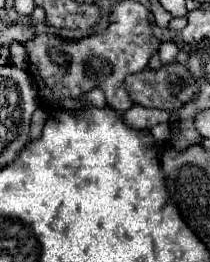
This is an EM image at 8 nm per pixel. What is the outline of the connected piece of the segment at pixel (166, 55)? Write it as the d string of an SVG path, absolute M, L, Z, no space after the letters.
M168 41L168 43L162 43L162 45L160 45L158 53L160 53L162 63L170 63L170 61L174 61L174 59L176 59L178 47L176 47L176 43L170 43L170 41Z

